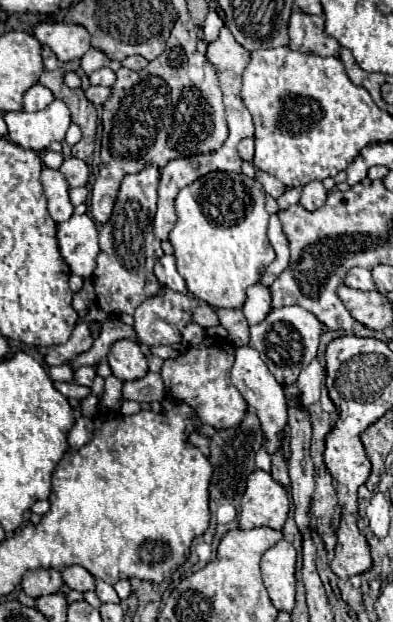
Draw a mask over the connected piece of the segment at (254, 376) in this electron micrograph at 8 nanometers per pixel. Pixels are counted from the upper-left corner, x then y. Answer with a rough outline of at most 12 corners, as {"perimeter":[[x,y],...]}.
{"perimeter":[[236,347],[232,383],[274,453],[288,423],[282,385],[258,351]]}

